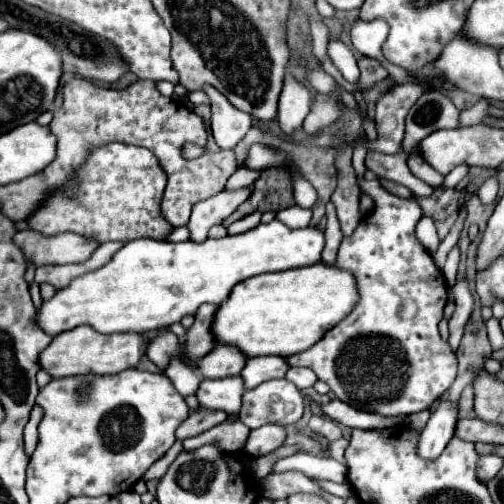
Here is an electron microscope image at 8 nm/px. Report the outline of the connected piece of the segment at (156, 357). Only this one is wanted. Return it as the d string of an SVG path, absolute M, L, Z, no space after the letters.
M161 328L161 330L157 330L157 336L149 340L145 354L151 362L155 362L159 366L159 370L165 370L169 364L169 358L181 354L179 340L169 328Z

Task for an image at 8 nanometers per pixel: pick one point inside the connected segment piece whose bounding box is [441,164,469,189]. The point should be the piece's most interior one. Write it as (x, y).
(455, 176)

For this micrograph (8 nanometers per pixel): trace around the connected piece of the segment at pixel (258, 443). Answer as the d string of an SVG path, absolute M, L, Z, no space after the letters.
M267 424L267 426L261 426L257 430L251 430L243 450L257 458L257 456L265 456L265 454L271 454L273 450L277 450L285 440L285 428L283 426L275 426L275 424Z

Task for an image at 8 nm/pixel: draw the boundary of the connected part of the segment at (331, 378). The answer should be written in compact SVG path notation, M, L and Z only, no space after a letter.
M363 180L357 184L375 200L375 206L372 213L360 222L353 236L343 238L335 266L355 276L359 302L337 326L329 328L317 344L305 352L289 356L287 364L311 368L319 380L329 384L335 398L351 404L357 410L381 416L409 416L433 406L433 402L439 400L453 384L457 374L457 358L437 330L443 316L443 306L447 302L447 286L429 252L415 238L415 224L423 216L419 204L415 200L389 194L379 180Z

